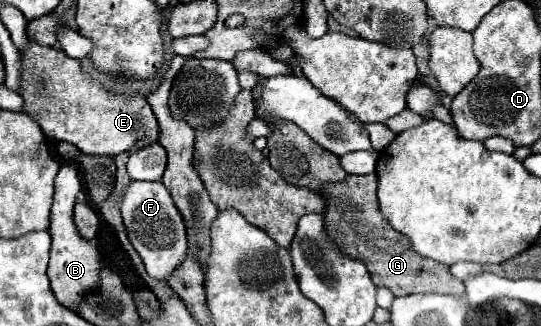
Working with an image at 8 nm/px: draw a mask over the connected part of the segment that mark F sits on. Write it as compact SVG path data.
M130 181L120 205L128 239L140 253L146 271L154 279L166 279L182 259L186 259L188 239L180 211L176 209L168 189L160 181Z

